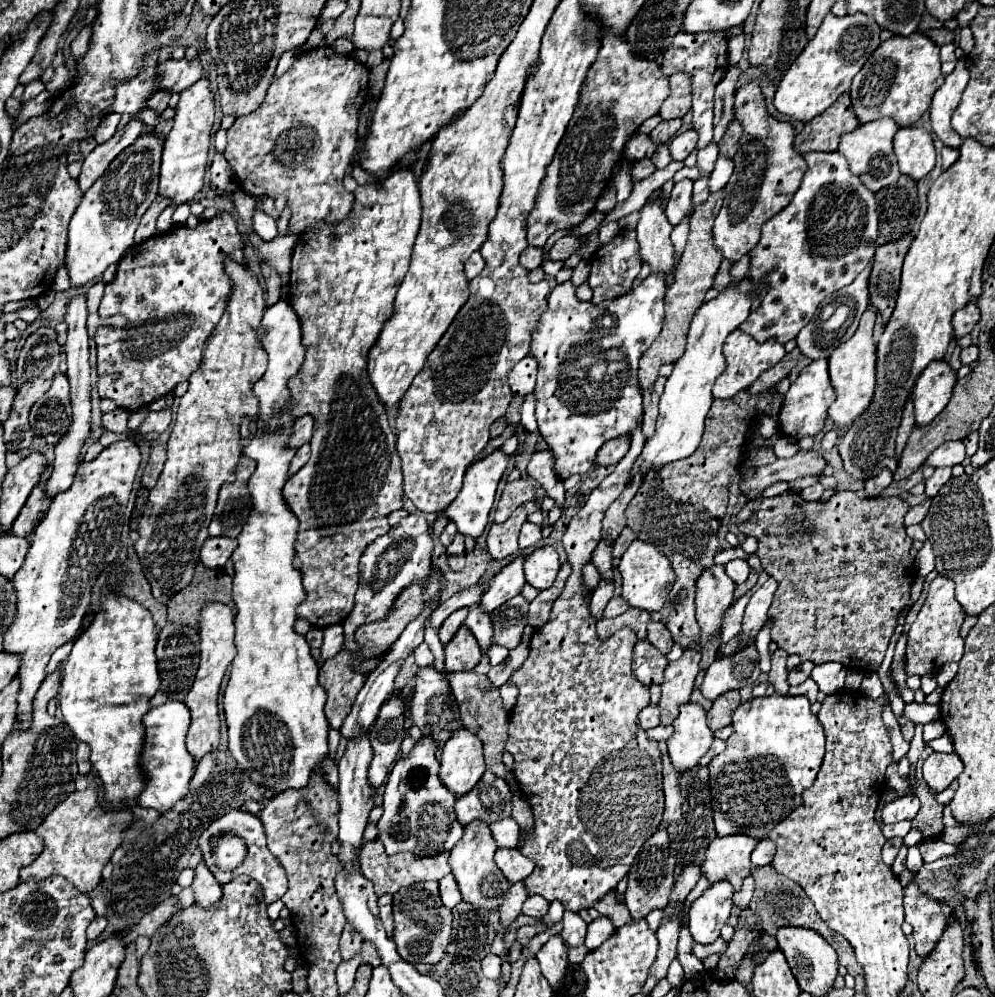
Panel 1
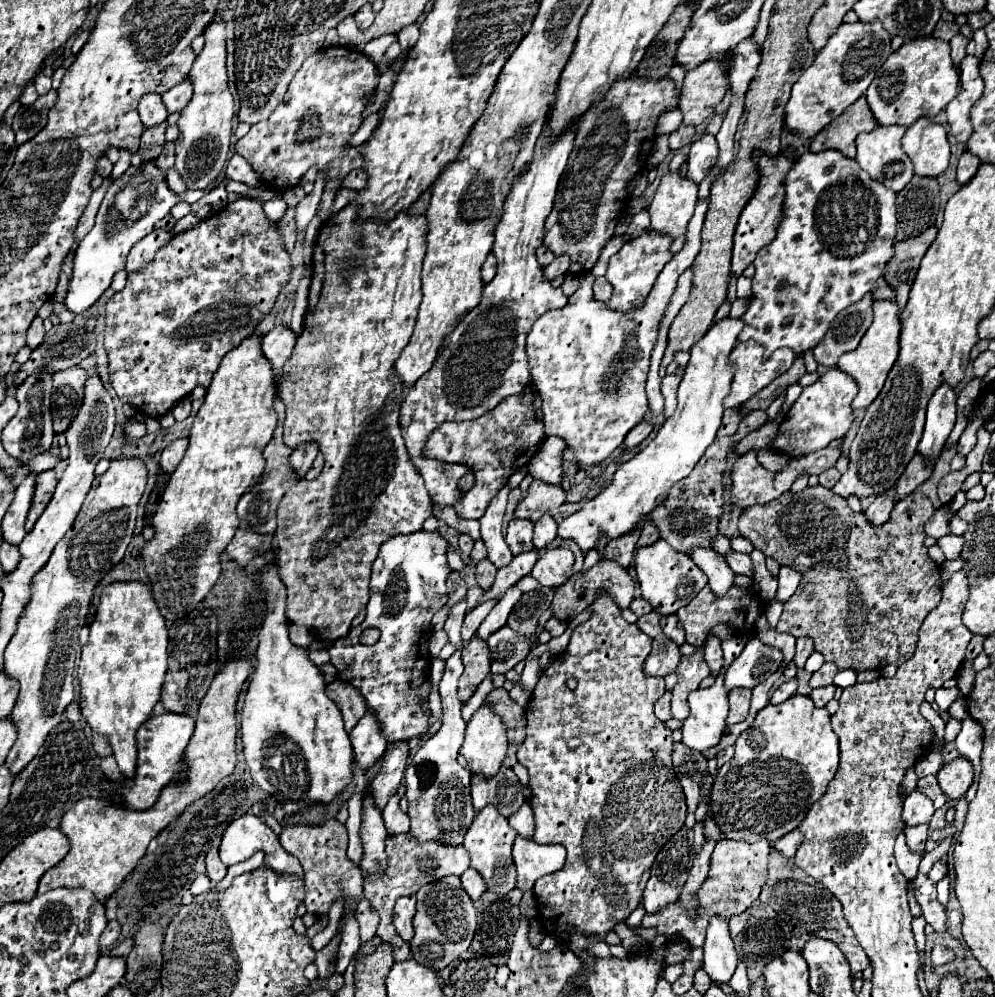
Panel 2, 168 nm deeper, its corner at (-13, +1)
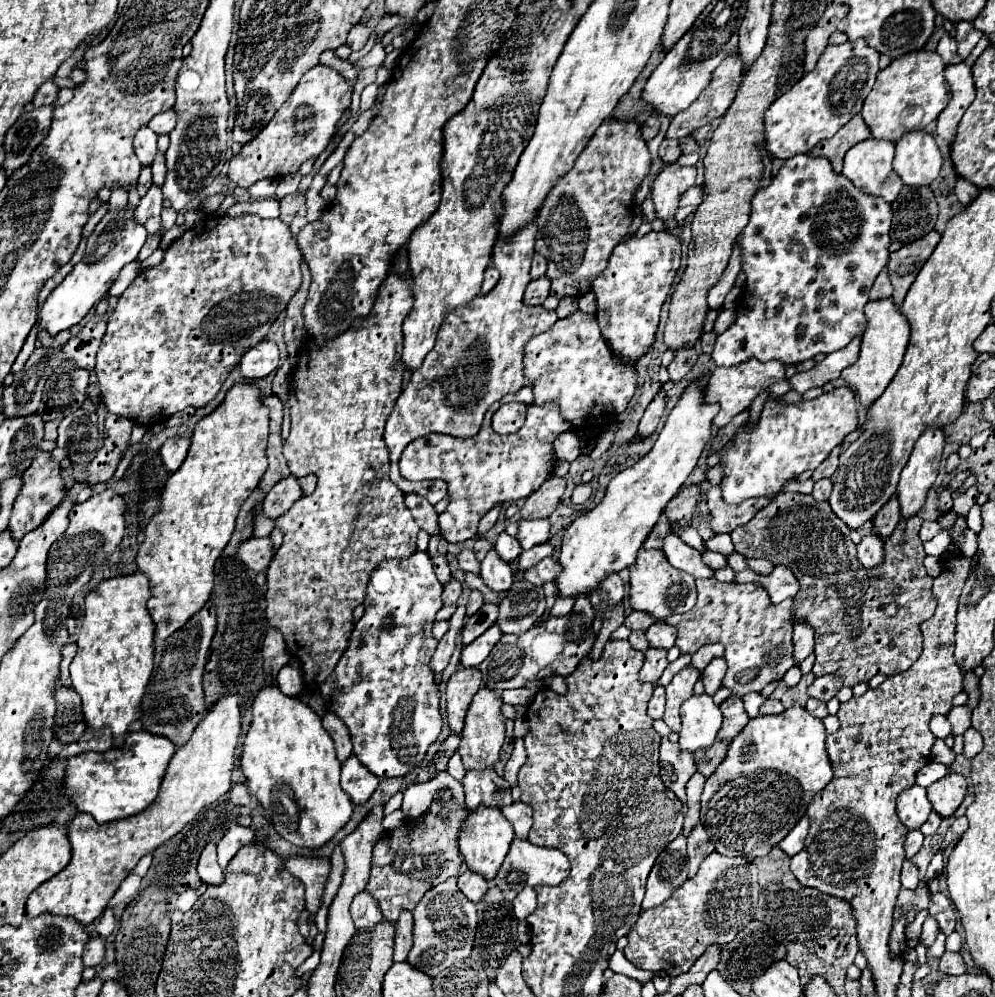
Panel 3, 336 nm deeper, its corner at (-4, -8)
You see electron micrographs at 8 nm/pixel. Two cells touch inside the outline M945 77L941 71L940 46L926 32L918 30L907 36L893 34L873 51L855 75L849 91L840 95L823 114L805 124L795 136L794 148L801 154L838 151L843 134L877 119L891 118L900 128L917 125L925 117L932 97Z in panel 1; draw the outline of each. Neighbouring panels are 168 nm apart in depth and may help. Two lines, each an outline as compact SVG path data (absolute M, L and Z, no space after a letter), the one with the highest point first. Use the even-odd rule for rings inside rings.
M926 32L895 35L879 44L855 75L849 88L851 106L860 124L891 118L900 128L917 125L925 117L935 91L945 80L941 71L940 46Z
M845 92L823 114L805 124L795 136L794 148L801 154L838 151L842 135L850 133L858 125L860 121L851 106L850 93Z

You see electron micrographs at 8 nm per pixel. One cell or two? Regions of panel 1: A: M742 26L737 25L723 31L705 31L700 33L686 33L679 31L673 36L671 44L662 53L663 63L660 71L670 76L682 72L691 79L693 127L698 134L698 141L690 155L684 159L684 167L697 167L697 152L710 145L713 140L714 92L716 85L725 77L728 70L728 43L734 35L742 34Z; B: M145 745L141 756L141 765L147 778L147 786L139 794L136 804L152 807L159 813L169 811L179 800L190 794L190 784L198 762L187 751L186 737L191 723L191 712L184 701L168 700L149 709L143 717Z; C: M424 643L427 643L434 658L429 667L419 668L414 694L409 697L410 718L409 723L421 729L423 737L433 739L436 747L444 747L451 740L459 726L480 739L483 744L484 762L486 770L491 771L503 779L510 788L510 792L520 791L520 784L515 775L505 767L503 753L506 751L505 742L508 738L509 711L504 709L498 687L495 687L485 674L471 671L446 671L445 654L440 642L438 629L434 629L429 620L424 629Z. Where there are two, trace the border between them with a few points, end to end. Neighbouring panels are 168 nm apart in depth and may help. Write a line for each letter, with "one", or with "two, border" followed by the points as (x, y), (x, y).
A: one
B: one
C: two, border (432, 666), (445, 677), (450, 686), (462, 725)

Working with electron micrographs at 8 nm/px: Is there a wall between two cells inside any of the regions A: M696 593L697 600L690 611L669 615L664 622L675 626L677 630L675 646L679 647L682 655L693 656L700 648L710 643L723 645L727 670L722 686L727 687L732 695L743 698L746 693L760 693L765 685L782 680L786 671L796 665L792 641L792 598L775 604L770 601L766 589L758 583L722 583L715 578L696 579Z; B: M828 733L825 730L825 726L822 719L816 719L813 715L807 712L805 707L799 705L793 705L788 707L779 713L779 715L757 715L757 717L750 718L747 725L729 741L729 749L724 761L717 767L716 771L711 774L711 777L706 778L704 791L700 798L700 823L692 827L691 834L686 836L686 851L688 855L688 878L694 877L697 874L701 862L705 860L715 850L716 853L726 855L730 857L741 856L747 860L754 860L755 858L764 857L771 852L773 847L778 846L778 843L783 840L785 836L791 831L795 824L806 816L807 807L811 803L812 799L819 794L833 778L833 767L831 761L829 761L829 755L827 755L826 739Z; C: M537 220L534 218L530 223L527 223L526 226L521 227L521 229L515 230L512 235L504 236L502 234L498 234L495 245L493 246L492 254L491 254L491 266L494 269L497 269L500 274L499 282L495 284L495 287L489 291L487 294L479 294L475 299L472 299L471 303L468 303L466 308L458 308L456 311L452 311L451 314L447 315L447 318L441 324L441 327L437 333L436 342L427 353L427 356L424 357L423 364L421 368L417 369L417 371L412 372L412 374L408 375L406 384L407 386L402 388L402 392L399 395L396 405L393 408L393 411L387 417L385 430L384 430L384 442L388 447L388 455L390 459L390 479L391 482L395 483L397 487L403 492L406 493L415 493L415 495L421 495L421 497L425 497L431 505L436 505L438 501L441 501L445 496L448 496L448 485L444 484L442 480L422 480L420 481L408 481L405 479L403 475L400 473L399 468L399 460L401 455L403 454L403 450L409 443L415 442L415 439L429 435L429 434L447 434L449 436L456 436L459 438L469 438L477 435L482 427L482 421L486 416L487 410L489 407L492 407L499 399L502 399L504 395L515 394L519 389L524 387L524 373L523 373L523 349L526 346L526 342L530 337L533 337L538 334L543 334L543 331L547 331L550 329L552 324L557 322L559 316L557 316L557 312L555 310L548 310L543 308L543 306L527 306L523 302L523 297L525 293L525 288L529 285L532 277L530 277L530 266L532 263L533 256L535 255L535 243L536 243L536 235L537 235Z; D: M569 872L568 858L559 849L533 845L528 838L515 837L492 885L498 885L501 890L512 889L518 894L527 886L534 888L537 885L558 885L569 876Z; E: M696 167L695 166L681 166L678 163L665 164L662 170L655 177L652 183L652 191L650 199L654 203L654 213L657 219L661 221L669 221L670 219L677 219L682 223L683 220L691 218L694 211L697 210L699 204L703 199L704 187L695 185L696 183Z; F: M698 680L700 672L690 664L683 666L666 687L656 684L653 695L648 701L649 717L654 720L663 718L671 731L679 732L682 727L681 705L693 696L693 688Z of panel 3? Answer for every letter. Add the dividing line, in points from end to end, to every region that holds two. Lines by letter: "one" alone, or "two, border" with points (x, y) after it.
A: one
B: two, border (701, 822), (708, 836), (714, 849)
C: one
D: one
E: two, border (694, 184), (680, 197), (674, 214), (675, 218)
F: two, border (665, 687), (665, 707), (662, 717)

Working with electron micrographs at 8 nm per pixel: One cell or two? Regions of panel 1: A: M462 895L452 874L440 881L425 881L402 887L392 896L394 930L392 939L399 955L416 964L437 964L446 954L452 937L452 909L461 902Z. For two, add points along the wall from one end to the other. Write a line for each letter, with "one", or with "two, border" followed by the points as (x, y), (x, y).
A: two, border (438, 882), (440, 900), (445, 907), (451, 910)

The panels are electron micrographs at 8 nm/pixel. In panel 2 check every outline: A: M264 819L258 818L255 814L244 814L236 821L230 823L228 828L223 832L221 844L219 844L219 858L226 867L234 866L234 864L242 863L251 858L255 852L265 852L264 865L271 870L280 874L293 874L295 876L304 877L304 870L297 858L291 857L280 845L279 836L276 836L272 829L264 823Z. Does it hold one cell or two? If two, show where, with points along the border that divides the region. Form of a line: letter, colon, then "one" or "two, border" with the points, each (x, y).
A: one

